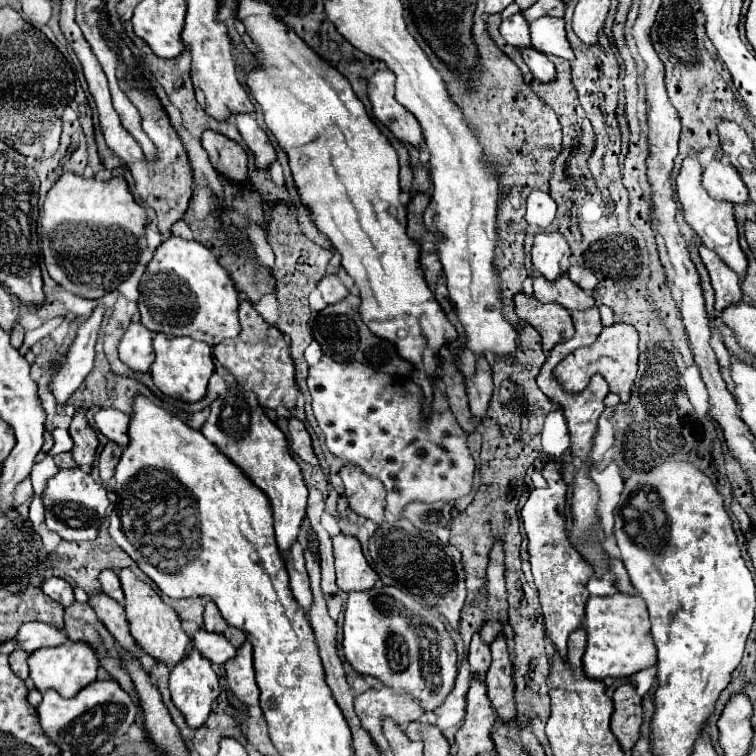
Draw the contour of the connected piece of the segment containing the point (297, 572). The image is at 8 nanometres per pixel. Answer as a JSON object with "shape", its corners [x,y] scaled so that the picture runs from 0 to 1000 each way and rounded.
{"shape":[[[399,718],[389,721],[389,731],[384,731],[384,747],[378,750],[384,761],[384,779],[386,779],[392,798],[402,806],[402,811],[410,811],[415,792],[410,782],[410,766],[402,753],[402,742],[399,742]]]}

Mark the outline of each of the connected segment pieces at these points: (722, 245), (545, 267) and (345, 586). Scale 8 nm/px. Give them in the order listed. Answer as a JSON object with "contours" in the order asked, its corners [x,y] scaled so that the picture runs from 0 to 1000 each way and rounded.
{"contours":[[[[921,200],[913,202],[902,216],[902,224],[894,234],[894,255],[897,255],[897,266],[902,269],[902,276],[905,276],[905,290],[923,308],[929,321],[934,327],[939,327],[942,332],[947,332],[952,337],[952,343],[966,356],[971,356],[979,366],[984,366],[989,345],[987,345],[987,337],[981,335],[981,329],[976,324],[976,303],[974,303],[974,295],[971,295],[968,269],[966,266],[950,266],[950,263],[937,258],[937,253],[929,245],[929,221],[923,216],[923,202]]],[[[709,308],[701,335],[709,358],[714,358],[722,369],[735,369],[754,353],[754,327],[743,308]]],[[[444,708],[439,710],[439,718],[442,718],[444,774],[458,784],[484,782],[495,776],[495,771],[500,769],[500,758],[487,747],[484,737],[479,734],[474,713]]]]}

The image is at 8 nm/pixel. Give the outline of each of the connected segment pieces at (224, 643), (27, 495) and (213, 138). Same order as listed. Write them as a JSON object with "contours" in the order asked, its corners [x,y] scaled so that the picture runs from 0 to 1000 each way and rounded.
{"contours":[[[[270,832],[257,837],[257,856],[280,877],[294,880],[312,866],[312,856],[288,837],[275,837]]],[[[34,632],[29,639],[24,640],[20,649],[20,668],[28,668],[34,663],[41,664],[46,657],[41,634]]],[[[272,173],[267,176],[267,194],[288,229],[299,229],[299,234],[310,234],[310,239],[325,237],[328,205],[312,187],[296,181],[294,176]]]]}

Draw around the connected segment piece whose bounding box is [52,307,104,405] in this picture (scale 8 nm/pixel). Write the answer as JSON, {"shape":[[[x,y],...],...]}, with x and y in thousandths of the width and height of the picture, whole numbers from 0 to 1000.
{"shape":[[[127,406],[124,414],[114,422],[114,427],[103,435],[87,475],[69,504],[69,520],[74,525],[74,536],[87,536],[95,520],[108,509],[111,499],[122,491],[124,454],[130,446],[135,419],[138,419],[138,406]]]}

